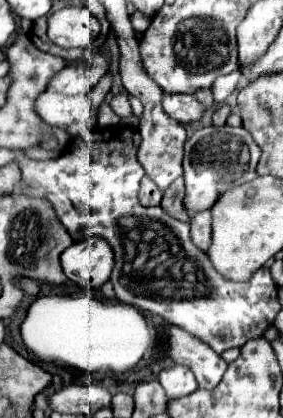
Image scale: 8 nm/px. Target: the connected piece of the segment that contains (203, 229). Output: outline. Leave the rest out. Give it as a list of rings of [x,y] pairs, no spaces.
[[[203,210],[191,218],[191,240],[197,248],[209,250],[211,246],[211,210]]]

